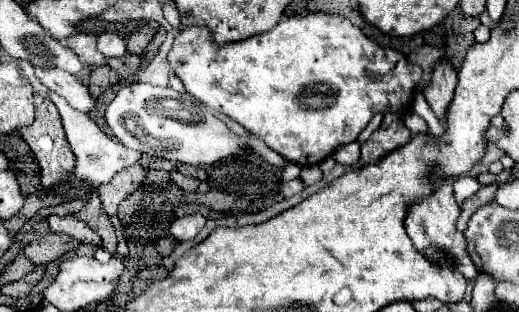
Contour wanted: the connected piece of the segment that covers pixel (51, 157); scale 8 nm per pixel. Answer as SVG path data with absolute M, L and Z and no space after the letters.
M50 99L42 101L42 105L36 109L34 123L24 127L24 129L20 129L20 135L30 145L32 153L36 155L36 159L40 163L40 169L42 169L40 183L42 183L42 187L56 185L68 173L72 173L76 161L74 161L74 155L72 155L72 149L68 147L68 141L64 139L64 129L62 129L62 123L60 123L60 113L58 113L58 109L54 107L54 103Z

